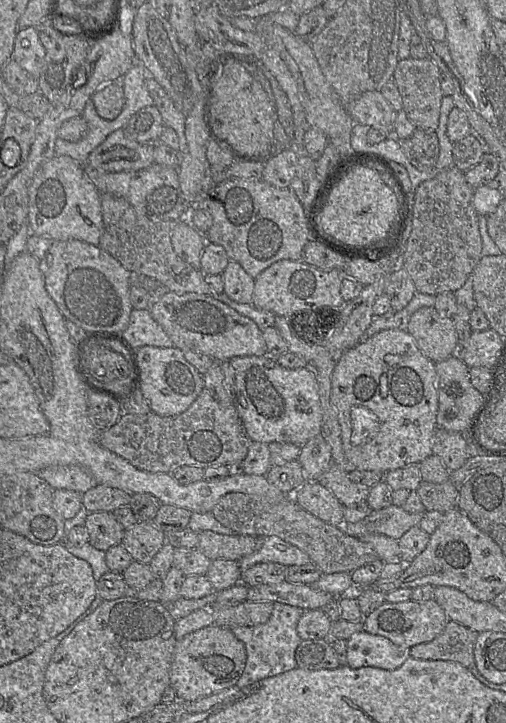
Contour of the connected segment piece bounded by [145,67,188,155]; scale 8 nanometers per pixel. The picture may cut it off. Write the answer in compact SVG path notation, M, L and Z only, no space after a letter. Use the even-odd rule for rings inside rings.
M145 67L145 84L148 92L154 100L154 105L159 110L164 126L172 128L179 139L179 151L186 153L187 139L185 136L185 122L186 116L182 114L174 105L173 101L162 88L162 86L152 76L151 72Z

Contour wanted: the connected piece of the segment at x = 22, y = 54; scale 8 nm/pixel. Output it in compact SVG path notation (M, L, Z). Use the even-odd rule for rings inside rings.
M36 27L19 29L16 33L12 59L35 78L39 78L44 65L45 48Z

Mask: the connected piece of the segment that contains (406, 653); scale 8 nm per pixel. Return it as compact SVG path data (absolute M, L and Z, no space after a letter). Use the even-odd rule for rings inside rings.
M361 631L347 640L347 665L353 669L377 667L395 670L410 657L410 648L393 644L388 638Z

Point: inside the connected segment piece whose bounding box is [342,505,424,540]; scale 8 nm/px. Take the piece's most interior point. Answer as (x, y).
(394, 522)

